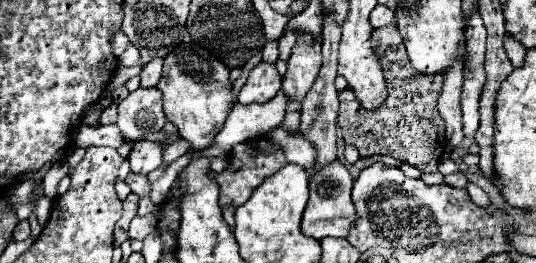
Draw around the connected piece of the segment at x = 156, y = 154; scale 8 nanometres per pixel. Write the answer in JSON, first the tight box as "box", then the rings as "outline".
{"box":[129,141,163,175],"outline":[[[137,141],[129,153],[129,167],[133,173],[147,175],[149,171],[157,169],[163,161],[163,153],[157,143],[153,141]]]}

